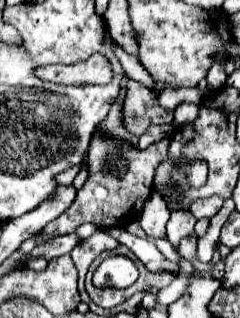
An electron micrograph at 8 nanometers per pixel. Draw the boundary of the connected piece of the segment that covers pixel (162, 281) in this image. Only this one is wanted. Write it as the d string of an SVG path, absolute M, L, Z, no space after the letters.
M142 265L138 267L138 271L140 271L140 277L138 277L138 281L134 283L134 287L130 289L130 291L142 291L146 285L148 287L156 287L156 289L162 289L162 287L166 287L174 277L168 273L168 271L158 271L158 273L150 273L148 269L144 269Z

